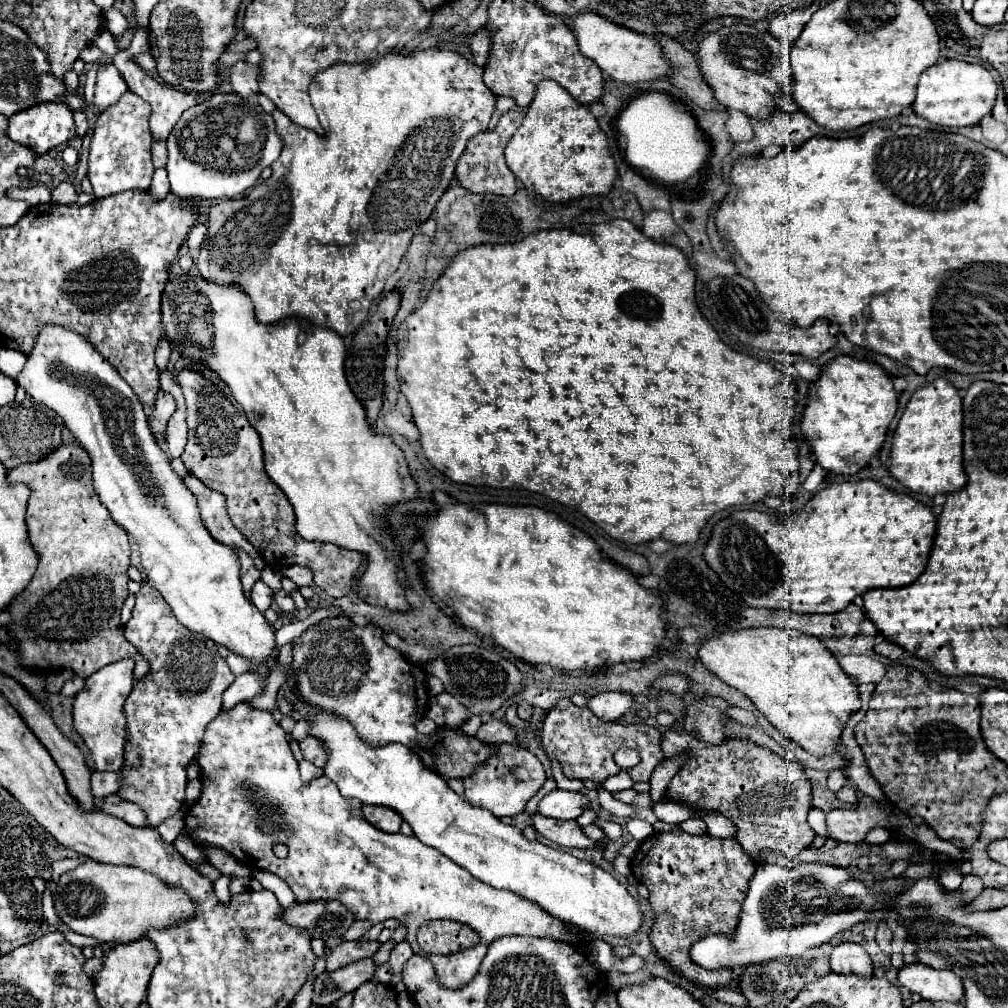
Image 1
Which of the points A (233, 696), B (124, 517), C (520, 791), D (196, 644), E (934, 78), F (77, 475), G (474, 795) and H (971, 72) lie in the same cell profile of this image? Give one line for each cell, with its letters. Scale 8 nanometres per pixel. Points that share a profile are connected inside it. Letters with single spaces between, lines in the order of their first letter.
A
B
C G
D
E H
F

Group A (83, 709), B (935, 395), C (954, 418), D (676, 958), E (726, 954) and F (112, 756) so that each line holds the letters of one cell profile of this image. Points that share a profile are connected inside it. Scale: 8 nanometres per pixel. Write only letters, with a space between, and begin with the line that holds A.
A F
B C
D
E

